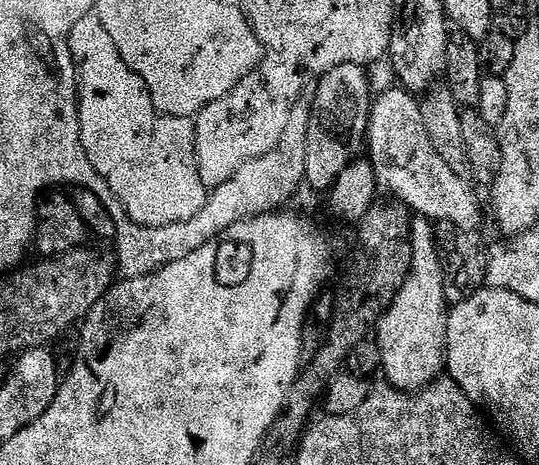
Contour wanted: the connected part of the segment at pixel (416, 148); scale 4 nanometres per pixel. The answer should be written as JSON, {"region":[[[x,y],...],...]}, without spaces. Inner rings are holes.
{"region":[[[395,86],[371,105],[366,129],[368,159],[381,187],[386,187],[430,222],[456,225],[467,234],[478,229],[482,216],[464,178],[437,153],[421,120],[421,105],[408,90]]]}

